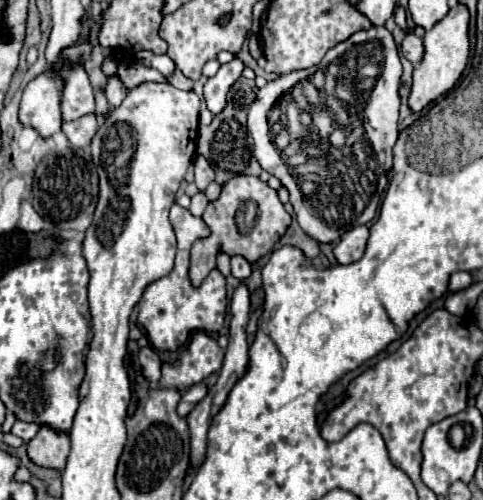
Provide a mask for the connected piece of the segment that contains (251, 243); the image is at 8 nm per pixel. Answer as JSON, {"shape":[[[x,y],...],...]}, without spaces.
{"shape":[[[238,175],[230,179],[216,201],[210,201],[202,221],[210,229],[208,237],[198,239],[192,245],[190,257],[190,281],[194,287],[200,287],[206,275],[216,269],[216,255],[242,255],[248,263],[260,261],[264,255],[272,253],[276,243],[282,239],[290,225],[290,215],[280,203],[276,191],[252,175]]]}

